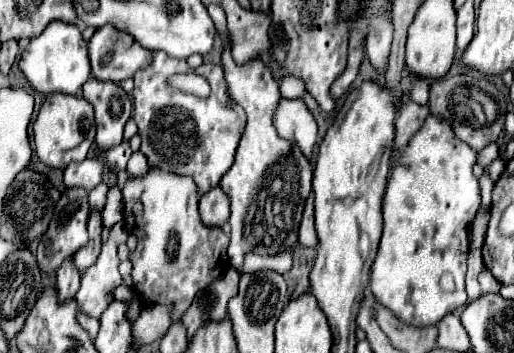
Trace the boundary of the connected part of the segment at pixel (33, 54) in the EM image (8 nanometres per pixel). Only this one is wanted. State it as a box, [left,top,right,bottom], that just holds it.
[20,22,90,94]

